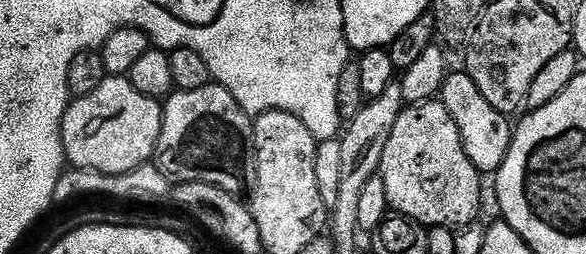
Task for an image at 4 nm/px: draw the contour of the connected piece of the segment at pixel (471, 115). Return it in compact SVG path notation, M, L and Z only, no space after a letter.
M453 70L446 75L439 93L440 103L445 105L451 118L455 118L455 126L459 126L459 134L463 142L463 150L467 150L467 158L482 174L496 174L503 166L513 141L514 125L509 125L510 117L506 113L495 110L483 94L479 94L479 86L471 82L464 70Z

